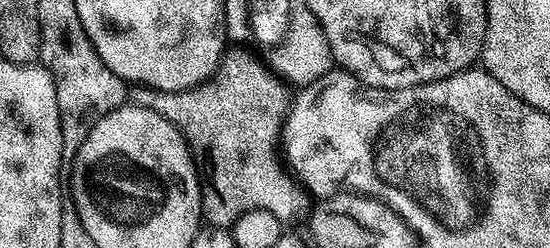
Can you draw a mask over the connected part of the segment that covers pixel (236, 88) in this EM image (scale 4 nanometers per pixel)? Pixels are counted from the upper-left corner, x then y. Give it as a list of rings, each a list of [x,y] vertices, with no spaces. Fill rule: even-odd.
[[[230,51],[223,56],[217,76],[195,89],[165,93],[159,89],[138,87],[132,93],[133,104],[156,111],[186,136],[186,144],[190,147],[190,154],[194,157],[202,183],[202,216],[205,224],[210,227],[234,225],[240,215],[253,209],[272,211],[276,219],[290,223],[297,213],[305,214],[308,209],[306,191],[291,180],[276,154],[282,135],[282,123],[286,120],[287,88],[263,64],[255,61],[246,58],[242,53],[234,54]]]

